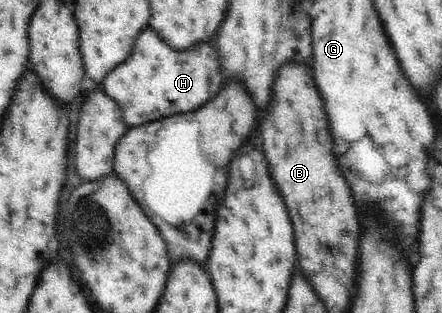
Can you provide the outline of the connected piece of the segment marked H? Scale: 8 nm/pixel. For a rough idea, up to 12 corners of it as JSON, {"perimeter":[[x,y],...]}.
{"perimeter":[[151,27],[102,81],[128,127],[209,103],[215,41],[175,51]]}

